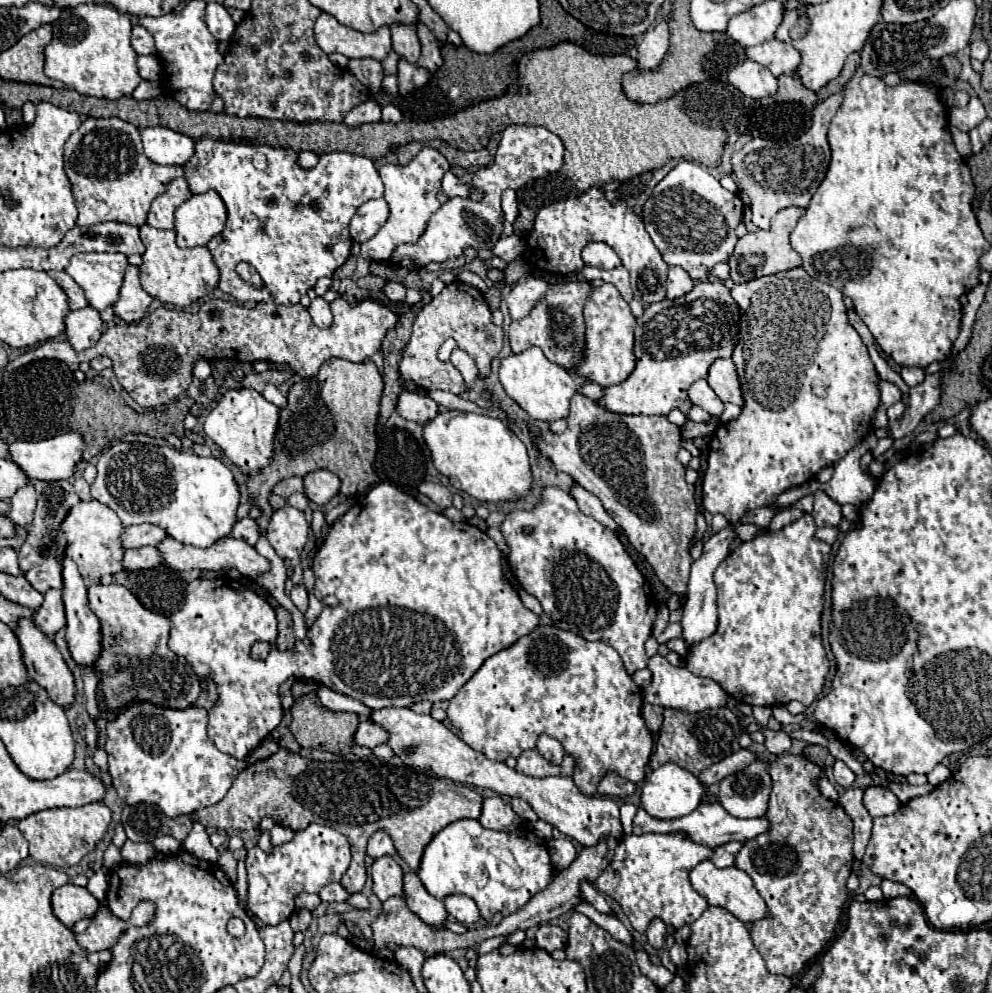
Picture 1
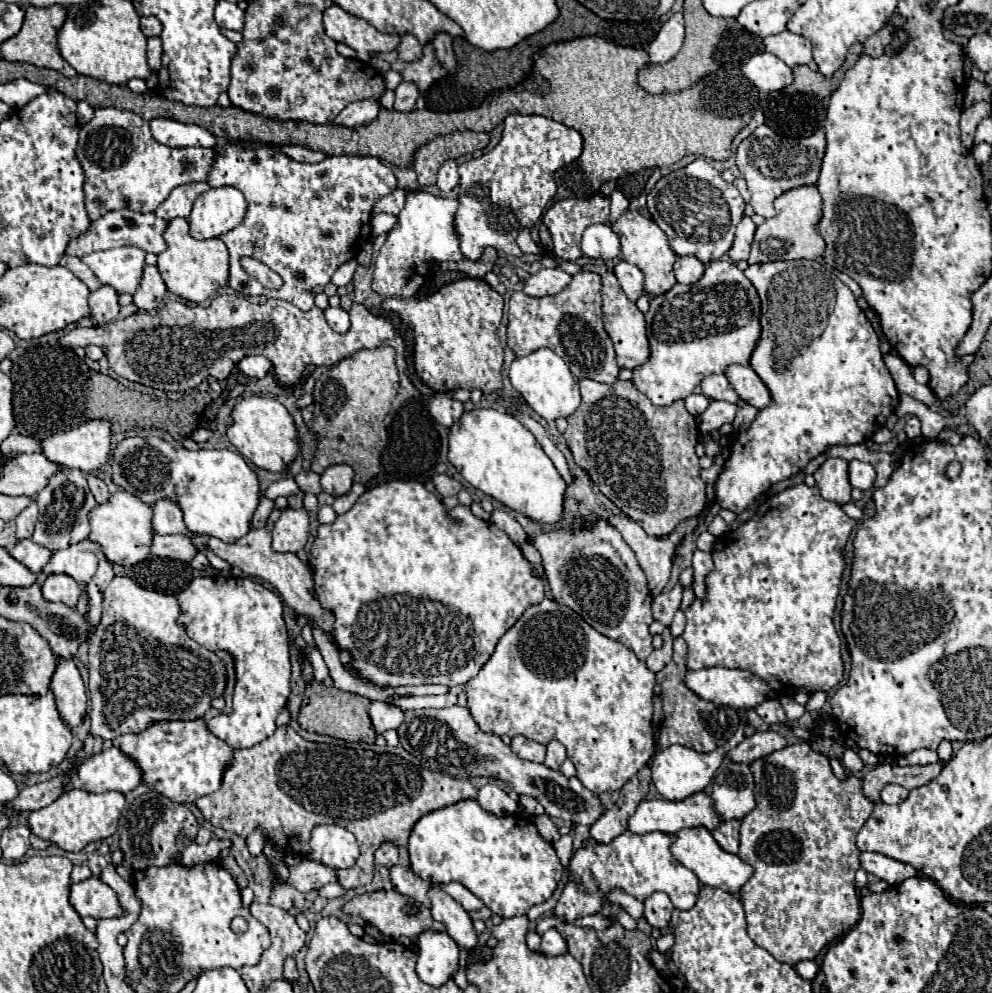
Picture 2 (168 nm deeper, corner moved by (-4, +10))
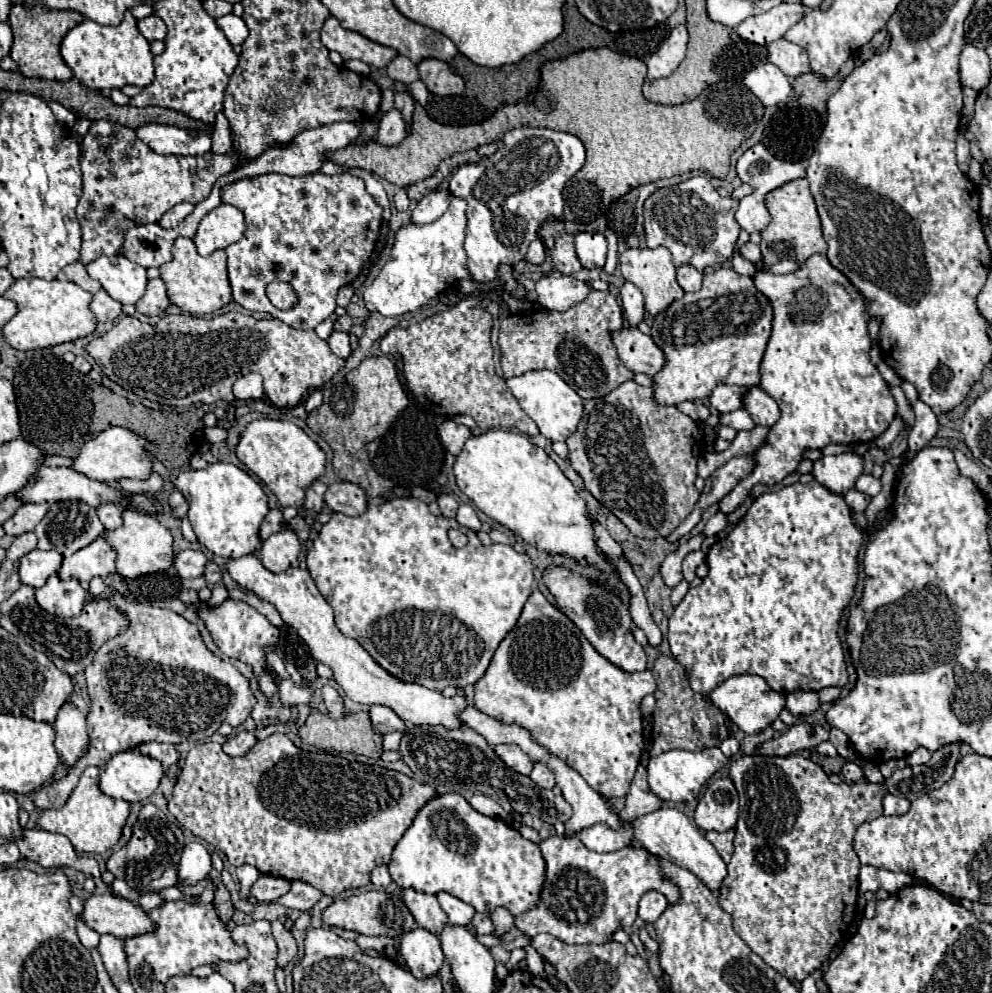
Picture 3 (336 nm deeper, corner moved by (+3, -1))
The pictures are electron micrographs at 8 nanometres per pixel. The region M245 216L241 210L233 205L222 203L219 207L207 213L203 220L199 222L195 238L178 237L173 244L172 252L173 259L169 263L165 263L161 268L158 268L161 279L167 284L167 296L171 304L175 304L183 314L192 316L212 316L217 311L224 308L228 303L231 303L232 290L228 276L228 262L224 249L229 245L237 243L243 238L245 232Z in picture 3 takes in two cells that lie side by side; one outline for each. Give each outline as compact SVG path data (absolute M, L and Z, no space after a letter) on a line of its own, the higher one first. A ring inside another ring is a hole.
M222 203L207 213L199 222L193 242L202 257L208 257L214 251L224 250L243 238L245 216L233 205Z
M178 237L172 247L173 259L158 268L161 279L167 284L167 296L183 314L212 316L231 303L232 290L228 276L228 262L224 250L217 250L202 257L193 238Z

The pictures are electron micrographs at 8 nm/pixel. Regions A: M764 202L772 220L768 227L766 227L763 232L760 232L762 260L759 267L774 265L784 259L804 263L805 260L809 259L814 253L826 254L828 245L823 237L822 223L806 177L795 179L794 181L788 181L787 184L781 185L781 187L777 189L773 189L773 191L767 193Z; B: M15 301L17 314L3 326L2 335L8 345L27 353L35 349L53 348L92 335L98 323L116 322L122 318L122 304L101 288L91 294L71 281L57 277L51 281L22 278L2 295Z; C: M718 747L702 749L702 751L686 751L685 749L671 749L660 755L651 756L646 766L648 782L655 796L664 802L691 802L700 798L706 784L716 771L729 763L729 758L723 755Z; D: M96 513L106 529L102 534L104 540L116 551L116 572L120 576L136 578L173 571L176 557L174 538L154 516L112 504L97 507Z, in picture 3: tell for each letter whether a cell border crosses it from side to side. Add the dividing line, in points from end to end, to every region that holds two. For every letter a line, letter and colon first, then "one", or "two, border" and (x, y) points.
A: one
B: two, border (93, 294), (89, 308), (98, 322)
C: one
D: two, border (122, 508), (122, 524), (116, 528), (106, 530)

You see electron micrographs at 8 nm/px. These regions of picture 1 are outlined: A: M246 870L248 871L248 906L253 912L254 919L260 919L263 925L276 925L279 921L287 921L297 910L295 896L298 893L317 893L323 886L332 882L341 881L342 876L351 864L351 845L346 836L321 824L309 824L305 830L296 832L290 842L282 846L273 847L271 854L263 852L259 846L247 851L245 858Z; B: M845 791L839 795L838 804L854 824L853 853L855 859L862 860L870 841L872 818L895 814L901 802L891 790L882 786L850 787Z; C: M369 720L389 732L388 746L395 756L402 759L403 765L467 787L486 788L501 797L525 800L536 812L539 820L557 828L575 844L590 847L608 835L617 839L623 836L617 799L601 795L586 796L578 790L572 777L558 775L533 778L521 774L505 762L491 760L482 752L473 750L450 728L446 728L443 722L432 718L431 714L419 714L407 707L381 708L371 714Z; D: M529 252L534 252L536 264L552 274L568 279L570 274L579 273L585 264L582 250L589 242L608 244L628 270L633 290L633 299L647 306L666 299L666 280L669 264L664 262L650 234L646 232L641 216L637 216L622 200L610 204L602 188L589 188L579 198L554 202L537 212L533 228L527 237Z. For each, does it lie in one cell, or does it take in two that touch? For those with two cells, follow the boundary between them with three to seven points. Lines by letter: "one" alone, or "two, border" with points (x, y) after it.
A: one
B: two, border (867, 787), (862, 800), (871, 818)
C: one
D: one

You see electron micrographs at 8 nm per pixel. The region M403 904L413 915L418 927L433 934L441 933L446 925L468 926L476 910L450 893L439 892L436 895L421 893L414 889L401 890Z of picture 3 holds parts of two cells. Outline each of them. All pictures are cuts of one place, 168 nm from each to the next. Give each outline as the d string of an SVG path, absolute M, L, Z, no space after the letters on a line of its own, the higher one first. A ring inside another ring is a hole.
M411 888L401 891L403 904L413 915L418 927L423 927L433 934L439 934L444 926L450 925L436 895L417 892Z
M436 893L438 903L447 915L449 924L457 926L468 926L475 915L476 910L450 893Z

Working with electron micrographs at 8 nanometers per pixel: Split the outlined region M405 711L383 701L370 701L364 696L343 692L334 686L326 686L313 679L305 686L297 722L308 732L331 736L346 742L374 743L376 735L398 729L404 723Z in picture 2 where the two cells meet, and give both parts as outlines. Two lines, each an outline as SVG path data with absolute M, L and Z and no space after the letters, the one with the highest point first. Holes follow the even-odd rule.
M313 679L305 686L297 722L308 732L331 736L346 742L374 743L377 737L370 721L369 707L371 701L364 696L343 692L334 686L326 686Z
M371 701L369 715L376 734L383 735L387 730L398 729L404 723L405 711L387 702Z

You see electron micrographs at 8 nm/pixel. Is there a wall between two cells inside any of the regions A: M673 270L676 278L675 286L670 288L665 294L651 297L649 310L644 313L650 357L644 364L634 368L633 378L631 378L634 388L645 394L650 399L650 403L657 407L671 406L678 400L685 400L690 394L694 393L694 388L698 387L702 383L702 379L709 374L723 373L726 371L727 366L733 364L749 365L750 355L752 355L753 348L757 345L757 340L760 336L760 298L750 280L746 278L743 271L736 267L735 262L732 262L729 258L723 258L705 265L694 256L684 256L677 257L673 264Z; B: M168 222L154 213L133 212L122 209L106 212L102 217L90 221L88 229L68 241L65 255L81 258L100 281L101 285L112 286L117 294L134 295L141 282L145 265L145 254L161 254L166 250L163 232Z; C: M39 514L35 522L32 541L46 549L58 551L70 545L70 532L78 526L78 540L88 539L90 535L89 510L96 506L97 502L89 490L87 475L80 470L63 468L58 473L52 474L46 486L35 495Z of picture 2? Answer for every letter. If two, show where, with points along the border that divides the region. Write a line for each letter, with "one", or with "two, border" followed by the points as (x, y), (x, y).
A: two, border (705, 265), (703, 273), (694, 283), (676, 283)
B: two, border (147, 252), (136, 245), (119, 245), (92, 251), (80, 257)
C: one

